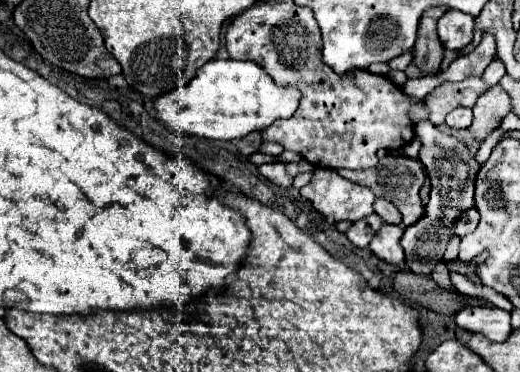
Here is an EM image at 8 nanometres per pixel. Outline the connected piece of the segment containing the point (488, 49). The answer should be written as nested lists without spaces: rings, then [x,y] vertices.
[[[484,33],[480,45],[472,53],[454,59],[454,67],[448,67],[438,75],[442,81],[464,81],[468,77],[480,77],[484,69],[494,61],[494,57],[496,57],[496,39],[494,35]]]

